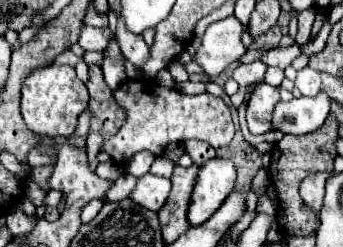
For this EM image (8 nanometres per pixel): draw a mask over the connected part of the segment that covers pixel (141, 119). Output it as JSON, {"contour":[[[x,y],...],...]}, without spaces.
{"contour":[[[125,81],[115,89],[115,99],[119,107],[125,109],[125,123],[105,145],[103,151],[111,155],[113,161],[125,163],[139,151],[149,151],[153,155],[163,155],[169,143],[199,139],[207,141],[211,147],[229,145],[235,133],[231,111],[222,98],[209,93],[185,95],[177,89],[159,87],[157,81]]]}

